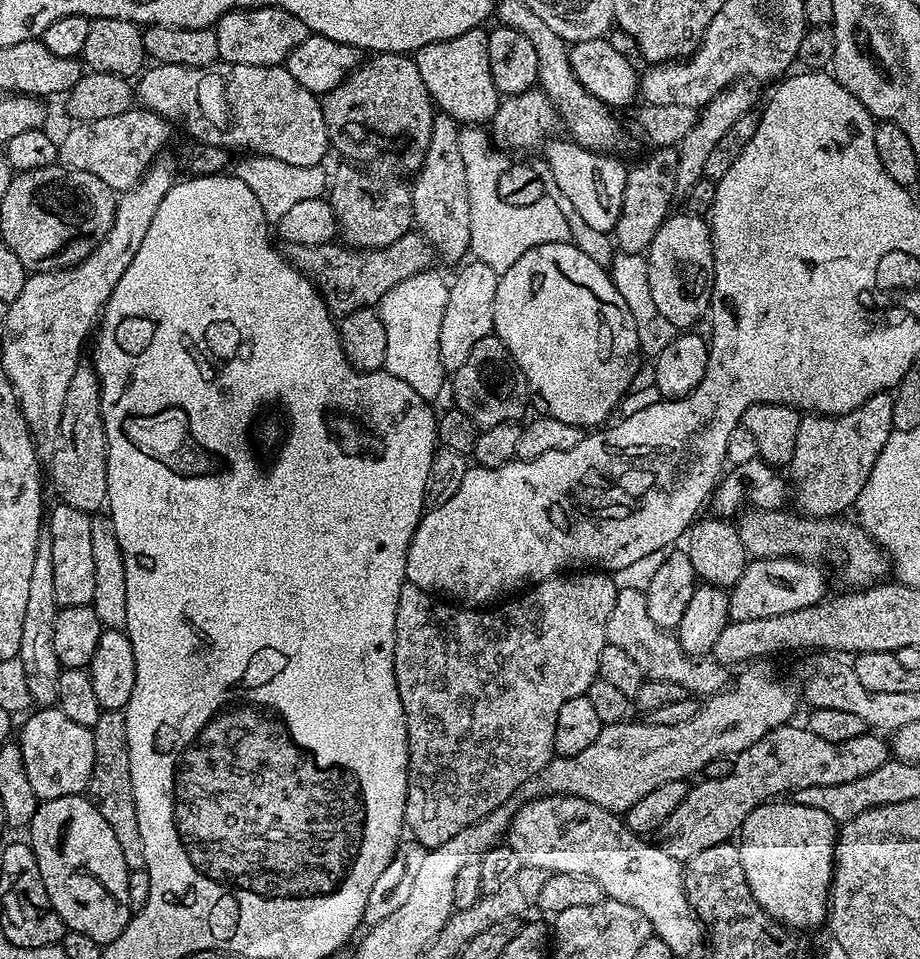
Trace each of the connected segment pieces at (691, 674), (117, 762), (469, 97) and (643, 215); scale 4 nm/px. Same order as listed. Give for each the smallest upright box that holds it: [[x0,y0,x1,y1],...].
[[606,588,729,698],[86,711,144,870],[414,27,502,126],[614,148,678,254]]

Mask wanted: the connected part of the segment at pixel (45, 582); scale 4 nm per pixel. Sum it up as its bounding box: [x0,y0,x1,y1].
[19,535,61,706]

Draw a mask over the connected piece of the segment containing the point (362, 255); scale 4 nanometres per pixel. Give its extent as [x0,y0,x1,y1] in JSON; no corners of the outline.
[282,230,434,318]

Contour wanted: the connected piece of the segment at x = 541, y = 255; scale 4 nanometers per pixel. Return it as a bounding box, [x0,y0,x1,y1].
[492,242,642,430]

